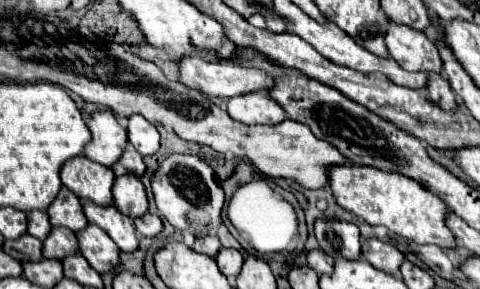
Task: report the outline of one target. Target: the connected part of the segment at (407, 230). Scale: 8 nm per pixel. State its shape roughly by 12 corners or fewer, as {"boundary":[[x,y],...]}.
{"boundary":[[364,165],[330,169],[336,203],[416,245],[456,249],[448,205]]}

